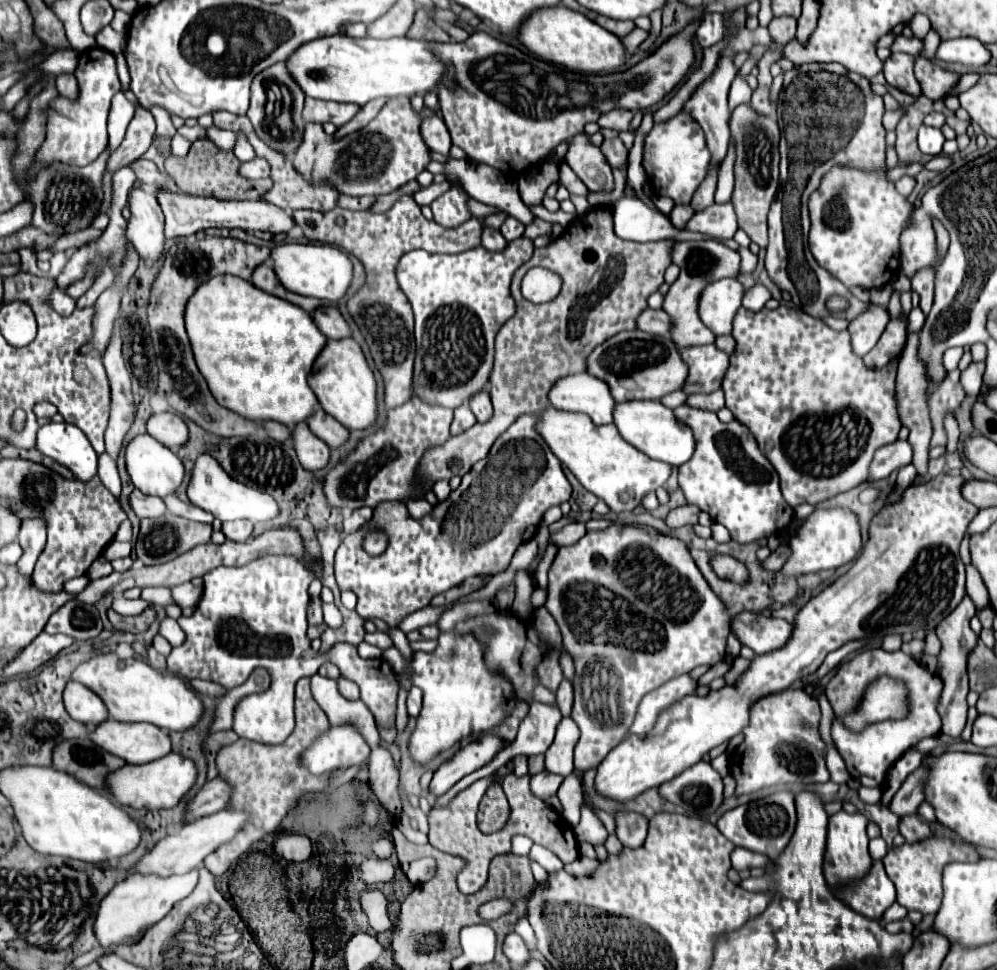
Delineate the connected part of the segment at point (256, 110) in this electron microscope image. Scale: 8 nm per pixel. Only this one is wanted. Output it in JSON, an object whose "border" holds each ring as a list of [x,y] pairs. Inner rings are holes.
{"border":[[[280,62],[254,76],[250,88],[250,108],[246,116],[250,118],[254,132],[264,144],[268,144],[278,152],[284,152],[284,156],[292,156],[298,150],[298,144],[302,144],[302,128],[304,128],[302,104],[304,94],[300,86],[294,84],[292,76],[286,70],[286,64]]]}

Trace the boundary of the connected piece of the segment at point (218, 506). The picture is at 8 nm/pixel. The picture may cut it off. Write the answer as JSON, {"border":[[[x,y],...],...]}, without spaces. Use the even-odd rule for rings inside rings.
{"border":[[[208,452],[198,456],[198,460],[194,462],[186,494],[190,496],[192,504],[200,506],[206,512],[212,512],[222,522],[240,520],[240,518],[246,518],[252,522],[262,522],[262,520],[270,520],[270,518],[278,516],[278,504],[274,502],[272,496],[268,496],[260,490],[254,490],[250,486],[244,486],[244,484],[236,482],[234,478],[230,478]]]}

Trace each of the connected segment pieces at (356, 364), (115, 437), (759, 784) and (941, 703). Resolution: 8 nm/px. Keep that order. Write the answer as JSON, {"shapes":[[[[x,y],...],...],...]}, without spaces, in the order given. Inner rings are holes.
{"shapes":[[[[328,340],[324,350],[318,354],[308,376],[308,384],[314,390],[318,404],[342,426],[362,430],[376,420],[376,380],[366,364],[366,358],[356,340]]],[[[114,334],[106,354],[104,354],[104,368],[110,382],[110,422],[106,428],[106,452],[116,460],[120,452],[120,444],[130,430],[134,420],[134,398],[130,388],[130,374],[126,370],[122,358],[122,340]]],[[[788,688],[780,694],[766,696],[758,700],[750,708],[750,724],[744,728],[744,742],[736,750],[736,754],[730,758],[730,774],[736,780],[736,796],[750,794],[768,786],[776,784],[816,784],[816,782],[828,782],[829,771],[826,766],[826,744],[822,744],[822,738],[814,728],[820,722],[820,706],[818,700],[804,692],[804,688]],[[802,720],[810,724],[810,728],[802,728]]],[[[966,596],[962,600],[962,604],[936,626],[936,636],[942,642],[942,650],[938,654],[936,674],[942,676],[942,680],[944,680],[944,690],[942,690],[942,696],[938,700],[938,714],[942,718],[942,734],[952,736],[952,738],[960,738],[960,732],[964,730],[964,724],[966,724],[966,710],[968,710],[968,704],[966,704],[966,694],[968,694],[968,654],[978,644],[978,634],[970,630],[970,618],[974,614],[976,614],[976,608],[974,608],[972,600]]]]}

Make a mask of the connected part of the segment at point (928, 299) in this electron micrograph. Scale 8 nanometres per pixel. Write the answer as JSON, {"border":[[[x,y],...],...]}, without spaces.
{"border":[[[930,268],[920,270],[912,278],[912,290],[918,292],[920,308],[924,314],[928,314],[932,308],[932,298],[934,298],[934,270],[930,270]]]}

